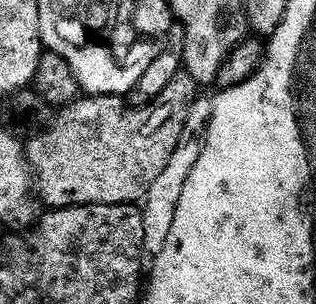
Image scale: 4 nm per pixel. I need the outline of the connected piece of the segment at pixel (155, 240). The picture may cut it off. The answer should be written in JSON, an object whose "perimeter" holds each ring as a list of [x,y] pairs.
{"perimeter":[[[198,95],[189,108],[189,114],[186,115],[185,127],[181,130],[181,137],[177,140],[177,146],[169,156],[169,161],[165,167],[150,183],[149,190],[141,202],[142,207],[142,229],[144,237],[142,238],[142,250],[144,257],[155,259],[164,249],[165,241],[169,236],[169,229],[173,224],[173,215],[176,213],[177,202],[180,201],[181,191],[184,190],[185,180],[193,168],[193,163],[197,162],[201,150],[206,144],[206,135],[208,124],[212,118],[212,97]]]}

